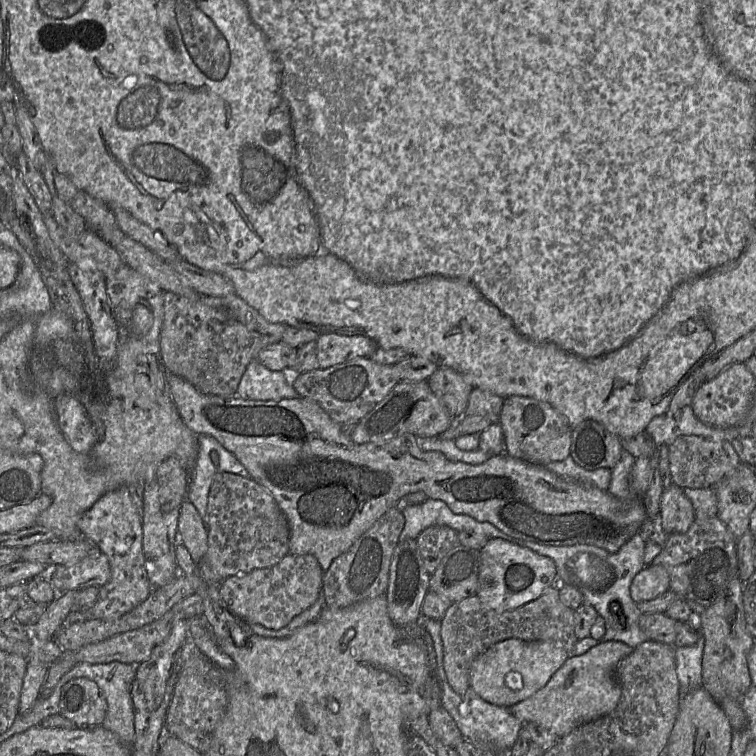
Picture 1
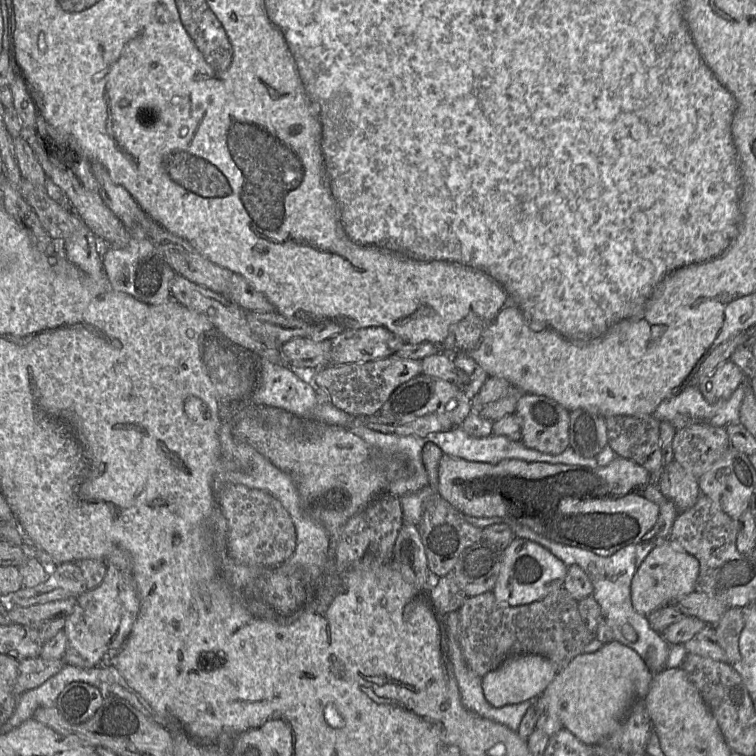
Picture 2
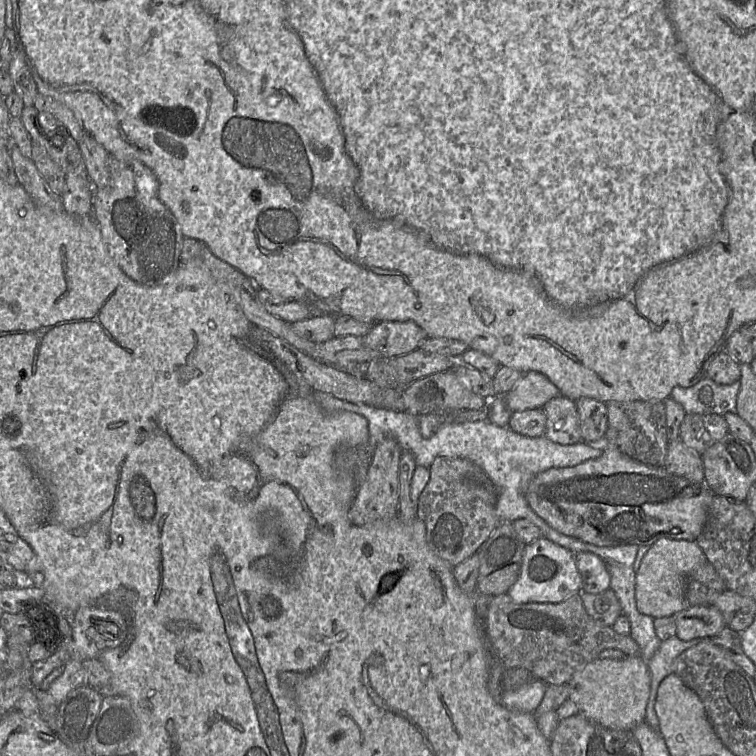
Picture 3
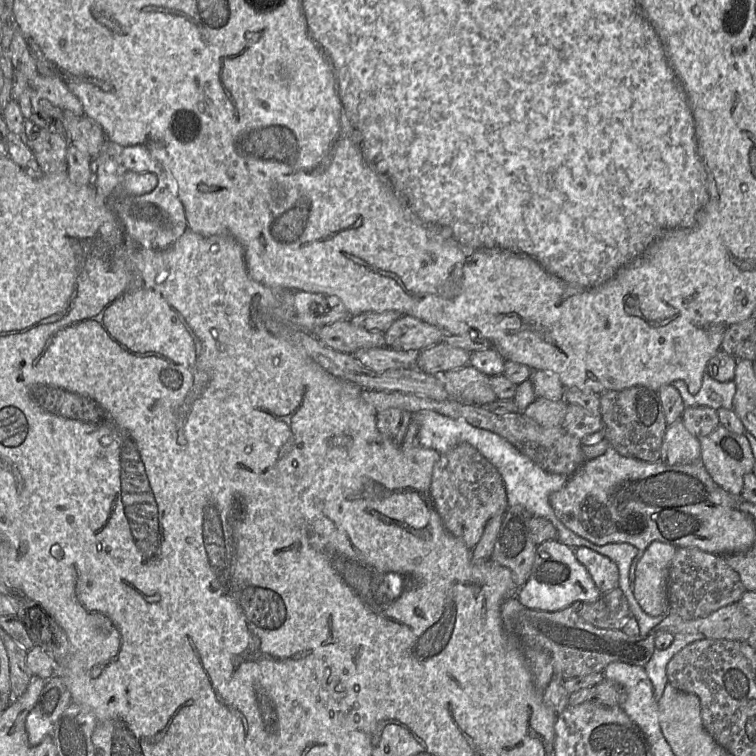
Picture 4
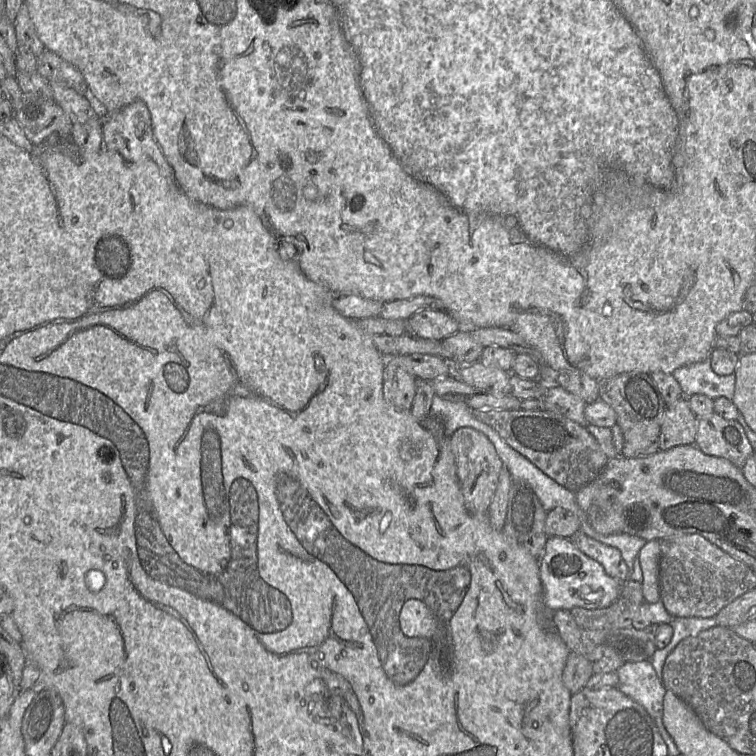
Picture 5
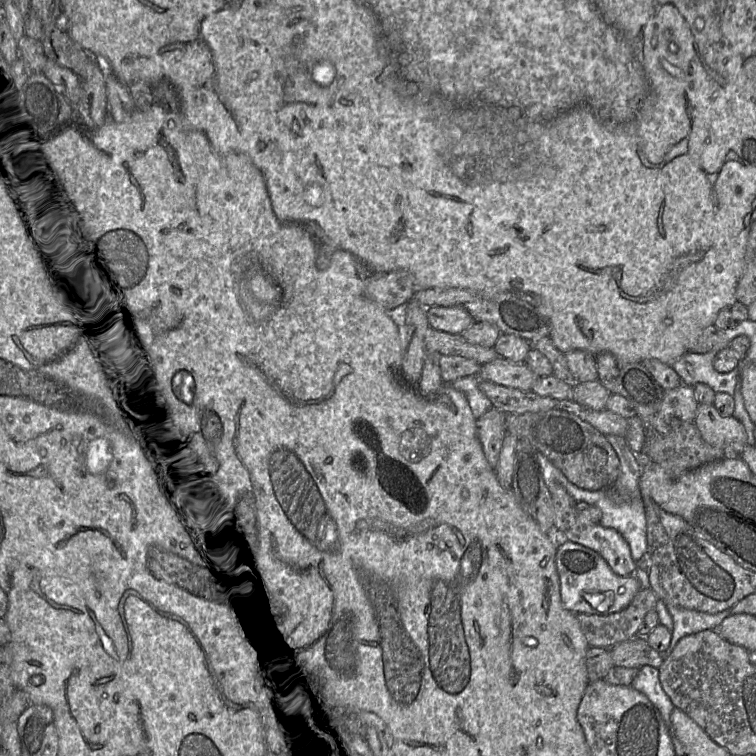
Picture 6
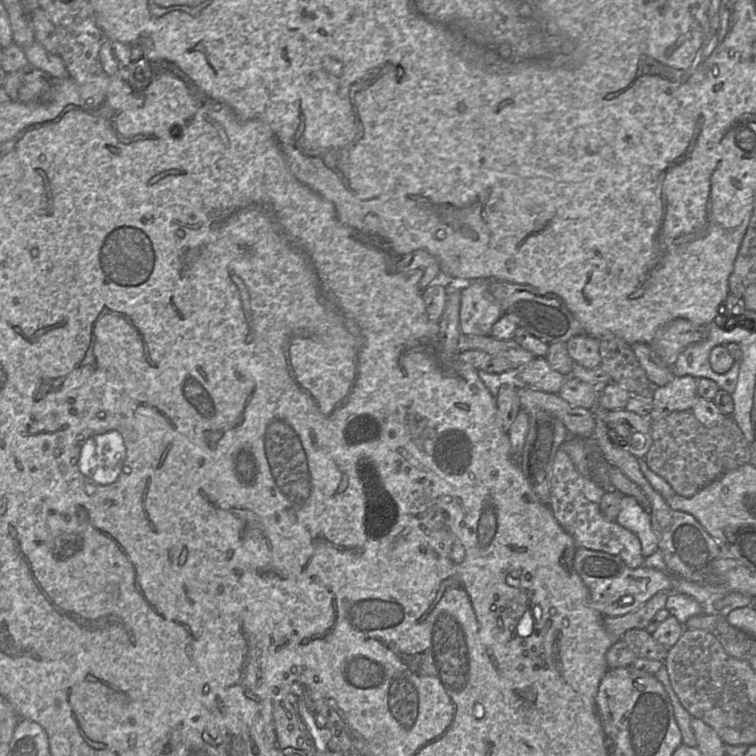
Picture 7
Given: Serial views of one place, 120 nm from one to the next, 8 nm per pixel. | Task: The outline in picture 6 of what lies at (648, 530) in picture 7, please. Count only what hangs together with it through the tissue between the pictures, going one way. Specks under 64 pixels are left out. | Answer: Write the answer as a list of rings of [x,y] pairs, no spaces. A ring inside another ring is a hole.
[[[537,453],[537,460],[548,488],[550,485],[561,485],[576,502],[584,502],[601,510],[602,516],[599,524],[603,527],[614,529],[623,536],[629,544],[631,556],[635,562],[647,552],[646,514],[642,496],[638,496],[638,499],[635,499],[630,495],[621,495],[615,489],[601,489],[598,491],[581,489],[569,482],[564,474],[541,453]]]

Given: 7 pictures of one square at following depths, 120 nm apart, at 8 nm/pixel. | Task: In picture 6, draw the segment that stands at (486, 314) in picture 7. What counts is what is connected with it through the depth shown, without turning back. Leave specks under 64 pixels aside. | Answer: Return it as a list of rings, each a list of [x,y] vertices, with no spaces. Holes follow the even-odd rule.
[[[433,306],[426,314],[432,328],[450,334],[461,334],[476,322],[462,306]]]

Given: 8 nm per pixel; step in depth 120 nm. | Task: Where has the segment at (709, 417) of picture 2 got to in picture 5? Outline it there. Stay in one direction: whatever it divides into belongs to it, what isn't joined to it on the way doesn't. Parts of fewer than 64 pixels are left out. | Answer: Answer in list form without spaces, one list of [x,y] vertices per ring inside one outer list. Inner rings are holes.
[[[710,356],[698,363],[682,366],[673,373],[685,397],[703,394],[715,400],[725,397],[732,400],[735,392],[736,376],[718,376],[711,367]]]

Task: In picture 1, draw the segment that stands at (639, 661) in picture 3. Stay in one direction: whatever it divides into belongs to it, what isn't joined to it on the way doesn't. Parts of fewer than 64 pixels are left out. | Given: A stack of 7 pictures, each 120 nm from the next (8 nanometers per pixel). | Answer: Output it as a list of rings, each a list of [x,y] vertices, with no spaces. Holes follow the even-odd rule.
[[[619,641],[599,642],[584,654],[570,656],[549,681],[529,698],[510,706],[510,711],[522,723],[534,722],[561,738],[576,727],[612,712],[618,705],[622,689],[616,678],[616,667],[633,649]]]

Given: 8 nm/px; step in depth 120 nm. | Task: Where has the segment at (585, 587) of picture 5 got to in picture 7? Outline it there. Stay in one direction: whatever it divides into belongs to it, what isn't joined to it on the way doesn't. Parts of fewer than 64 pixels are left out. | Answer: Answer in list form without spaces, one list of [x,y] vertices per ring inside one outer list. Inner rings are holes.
[[[577,547],[573,566],[586,585],[591,606],[604,617],[619,617],[642,606],[654,594],[672,590],[672,576],[667,571],[644,565],[629,568],[618,556],[606,552]]]

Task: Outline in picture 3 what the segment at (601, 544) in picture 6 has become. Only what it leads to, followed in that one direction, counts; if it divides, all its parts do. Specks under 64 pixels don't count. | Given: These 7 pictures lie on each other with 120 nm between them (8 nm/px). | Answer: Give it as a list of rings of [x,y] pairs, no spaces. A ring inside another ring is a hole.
[[[594,553],[575,554],[577,569],[582,578],[581,592],[597,594],[609,589],[610,574],[604,561]]]

